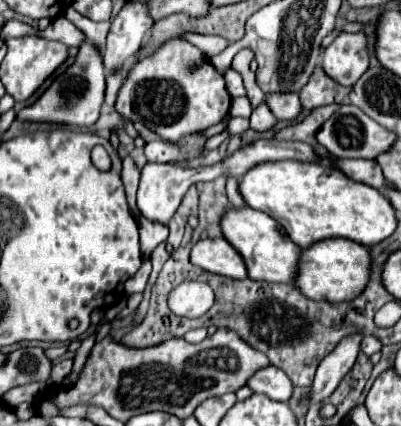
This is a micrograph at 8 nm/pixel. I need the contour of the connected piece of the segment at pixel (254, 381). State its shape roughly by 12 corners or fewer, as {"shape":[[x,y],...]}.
{"shape":[[272,364],[250,376],[252,392],[288,402],[290,378]]}

